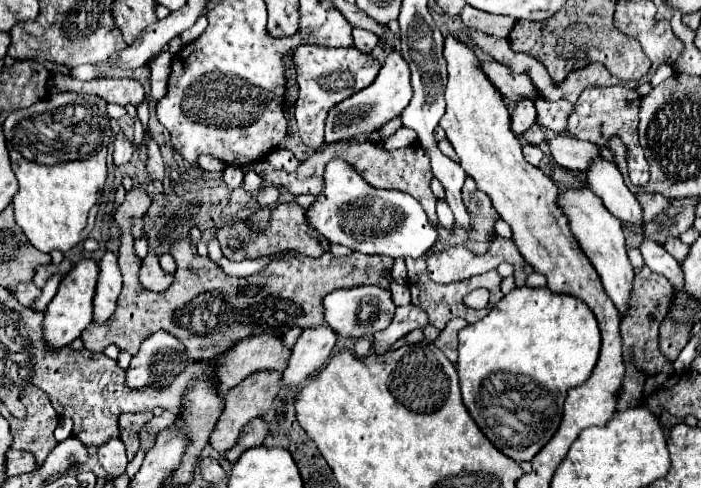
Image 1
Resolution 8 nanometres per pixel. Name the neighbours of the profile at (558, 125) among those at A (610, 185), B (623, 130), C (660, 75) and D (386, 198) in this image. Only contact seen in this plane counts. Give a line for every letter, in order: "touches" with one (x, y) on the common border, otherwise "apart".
A: apart
B: touches (568, 117)
C: apart
D: apart

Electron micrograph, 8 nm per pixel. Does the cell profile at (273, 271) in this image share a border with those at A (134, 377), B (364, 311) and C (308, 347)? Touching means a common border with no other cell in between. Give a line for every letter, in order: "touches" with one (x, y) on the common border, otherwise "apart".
A: touches (170, 334)
B: touches (348, 287)
C: touches (312, 326)

